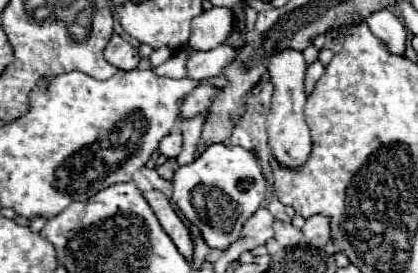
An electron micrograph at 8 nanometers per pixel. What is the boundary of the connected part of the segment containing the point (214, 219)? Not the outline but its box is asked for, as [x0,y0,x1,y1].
[172,143,266,251]

